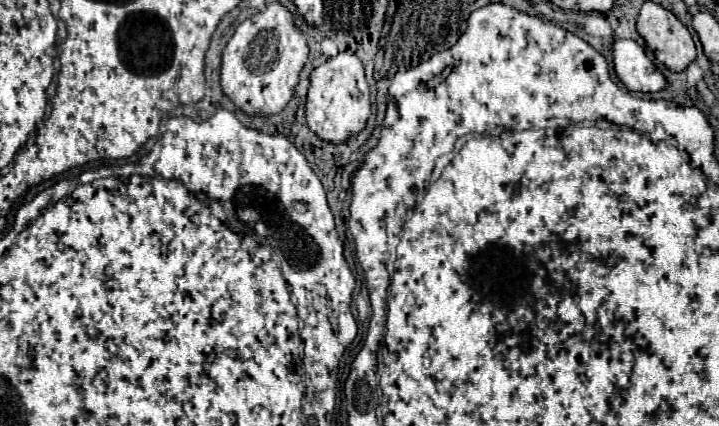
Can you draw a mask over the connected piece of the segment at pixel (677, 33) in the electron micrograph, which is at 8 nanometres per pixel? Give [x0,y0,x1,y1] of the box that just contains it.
[637,1,697,71]

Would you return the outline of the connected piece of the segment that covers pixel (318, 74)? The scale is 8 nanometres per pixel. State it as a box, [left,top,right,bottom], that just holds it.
[305,53,371,143]

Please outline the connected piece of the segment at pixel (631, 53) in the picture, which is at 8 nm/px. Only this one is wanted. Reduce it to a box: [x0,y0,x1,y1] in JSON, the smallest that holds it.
[613,39,667,93]

